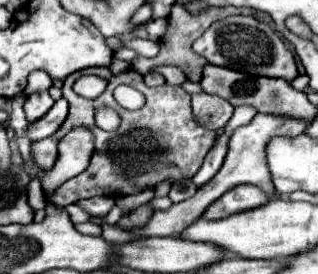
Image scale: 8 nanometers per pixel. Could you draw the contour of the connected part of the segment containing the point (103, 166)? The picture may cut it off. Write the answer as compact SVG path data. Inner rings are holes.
M105 66L79 70L79 72L69 74L65 78L63 96L69 102L69 116L63 122L63 126L59 128L59 140L71 128L85 126L93 132L95 150L93 150L89 168L83 174L79 174L75 178L67 180L65 184L61 184L55 190L55 194L49 196L49 200L59 204L59 206L67 206L67 204L79 202L83 198L93 198L93 196L113 196L115 198L117 194L119 196L139 194L145 188L155 188L163 180L181 182L185 178L193 178L197 174L197 170L201 168L207 152L213 148L213 144L219 136L215 130L207 130L193 120L191 96L181 86L163 84L163 86L157 86L157 88L149 88L149 86L145 86L143 76L135 70L127 70L127 72L121 72L117 76L113 76L111 70L105 68ZM83 74L97 74L97 76L109 78L109 86L99 96L99 104L105 106L105 108L113 108L121 116L121 126L115 132L105 132L105 130L97 128L97 124L91 118L91 112L81 112L81 98L83 96L77 96L73 92L73 84ZM119 84L139 88L139 92L143 92L143 96L147 100L145 102L147 108L139 108L139 110L121 108L117 104L117 100L113 98L113 90ZM105 144L107 144L107 156L105 156Z

